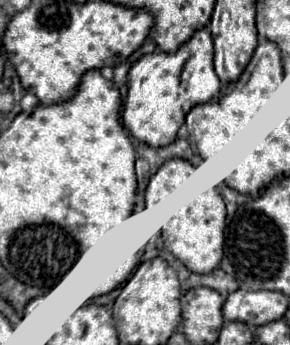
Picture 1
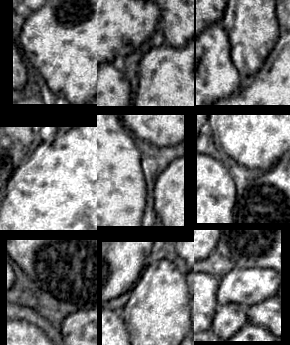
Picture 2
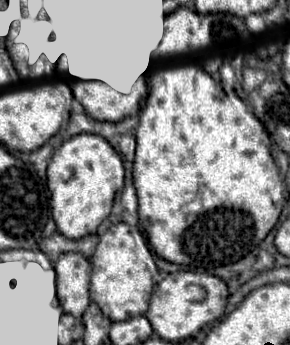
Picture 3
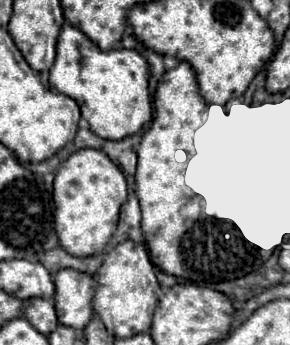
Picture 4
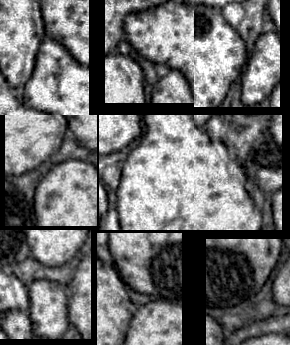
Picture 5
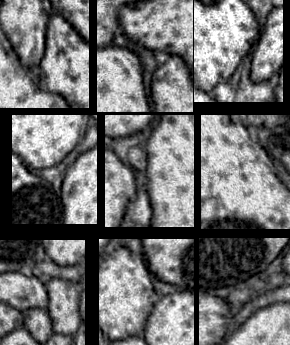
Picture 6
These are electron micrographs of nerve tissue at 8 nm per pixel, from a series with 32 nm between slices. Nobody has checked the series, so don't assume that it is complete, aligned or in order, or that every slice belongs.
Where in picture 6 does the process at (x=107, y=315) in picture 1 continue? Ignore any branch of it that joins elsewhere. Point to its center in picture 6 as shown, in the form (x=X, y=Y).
(x=183, y=324)

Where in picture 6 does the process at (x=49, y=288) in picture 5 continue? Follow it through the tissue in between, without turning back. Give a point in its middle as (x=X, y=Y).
(x=64, y=299)

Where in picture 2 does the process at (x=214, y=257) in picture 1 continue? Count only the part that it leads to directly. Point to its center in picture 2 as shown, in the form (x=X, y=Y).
(x=201, y=195)

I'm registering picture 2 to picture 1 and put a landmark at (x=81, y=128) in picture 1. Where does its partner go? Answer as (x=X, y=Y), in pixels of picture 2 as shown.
(x=94, y=147)

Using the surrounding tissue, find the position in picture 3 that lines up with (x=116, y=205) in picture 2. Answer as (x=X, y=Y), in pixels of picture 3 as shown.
(x=165, y=191)

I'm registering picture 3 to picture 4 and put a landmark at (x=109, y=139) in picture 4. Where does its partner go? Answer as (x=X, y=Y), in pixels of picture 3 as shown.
(x=106, y=122)

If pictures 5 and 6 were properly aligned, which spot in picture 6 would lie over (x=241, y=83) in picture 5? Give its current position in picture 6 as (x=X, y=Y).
(x=252, y=57)

